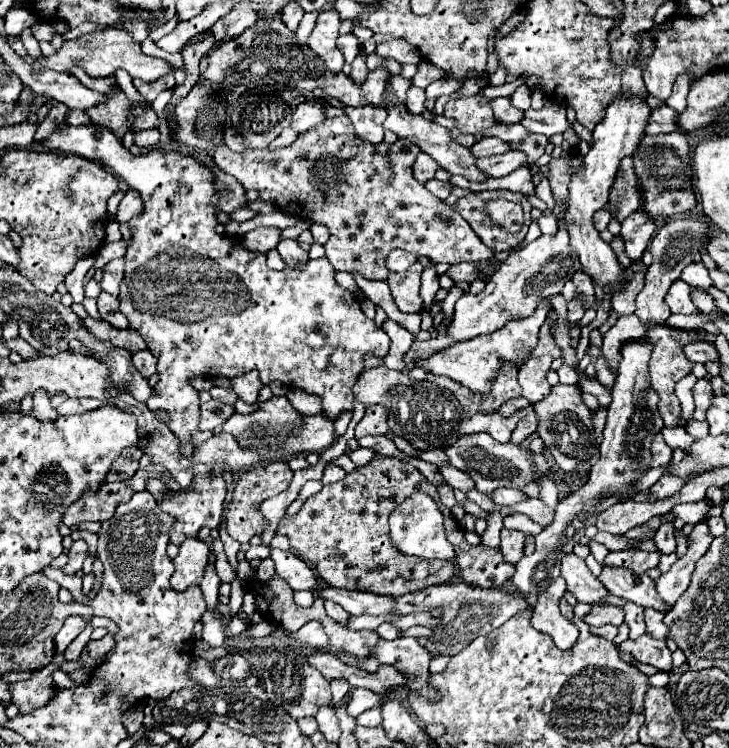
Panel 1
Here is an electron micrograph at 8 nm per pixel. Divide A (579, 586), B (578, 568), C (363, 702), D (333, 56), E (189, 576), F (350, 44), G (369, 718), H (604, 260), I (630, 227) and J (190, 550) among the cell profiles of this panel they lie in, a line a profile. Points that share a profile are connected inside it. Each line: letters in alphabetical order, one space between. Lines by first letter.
A B
C
D
E J
F
G
H
I

